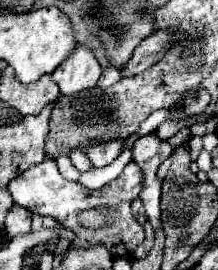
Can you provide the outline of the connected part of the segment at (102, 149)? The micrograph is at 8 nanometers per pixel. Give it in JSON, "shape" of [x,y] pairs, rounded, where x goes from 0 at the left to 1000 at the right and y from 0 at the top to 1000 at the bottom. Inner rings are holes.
{"shape":[[[518,519],[518,526],[482,526],[417,548],[399,578],[417,585],[436,622],[463,622],[463,615],[509,607],[564,563],[564,548],[573,548],[573,519]]]}

